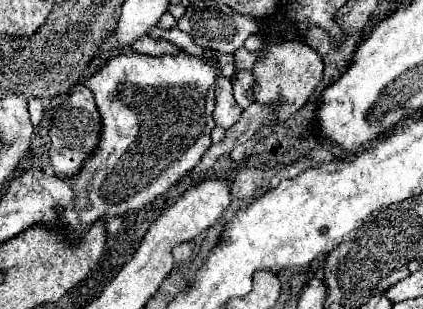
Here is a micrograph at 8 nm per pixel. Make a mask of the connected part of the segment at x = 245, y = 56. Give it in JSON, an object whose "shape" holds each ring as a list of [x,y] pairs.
{"shape":[[[241,49],[241,51],[237,51],[235,53],[235,57],[237,57],[237,71],[239,69],[253,69],[253,65],[255,65],[255,61],[259,61],[261,57],[263,57],[263,51],[255,51],[255,53],[251,53],[251,51],[247,51],[247,49]]]}

